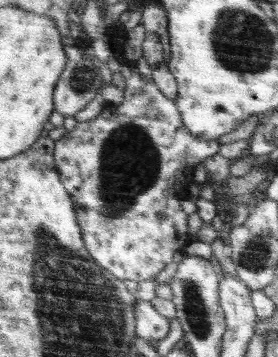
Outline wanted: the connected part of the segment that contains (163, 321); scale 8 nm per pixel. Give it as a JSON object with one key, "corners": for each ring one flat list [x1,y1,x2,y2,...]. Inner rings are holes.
{"corners":[[149,301,137,302,137,337,144,341,160,341,169,333,170,321,159,314]]}

